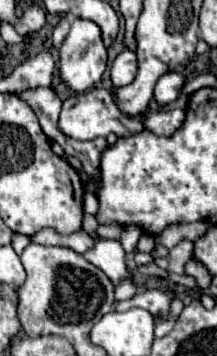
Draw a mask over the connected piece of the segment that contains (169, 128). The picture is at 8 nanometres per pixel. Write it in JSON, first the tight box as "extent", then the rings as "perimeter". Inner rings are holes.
{"extent":[140,109,184,135],"perimeter":[[[174,109],[174,111],[156,111],[150,113],[146,111],[144,115],[140,115],[142,125],[146,125],[146,129],[150,129],[156,135],[172,135],[184,121],[184,109]]]}

